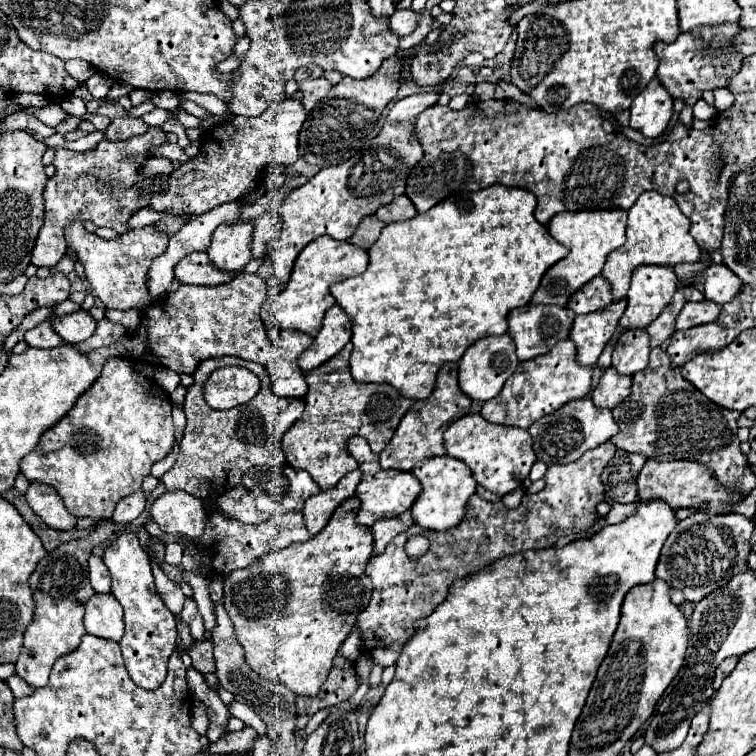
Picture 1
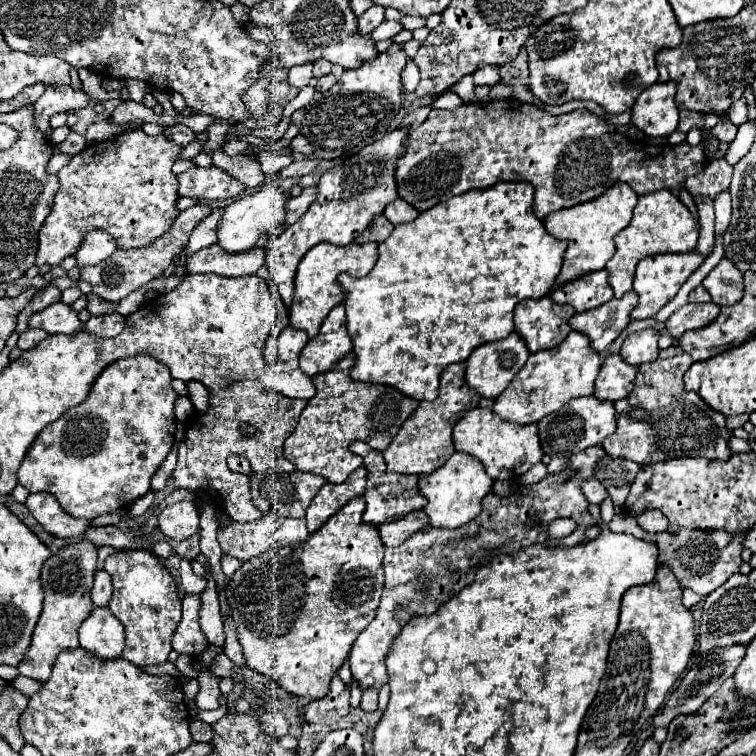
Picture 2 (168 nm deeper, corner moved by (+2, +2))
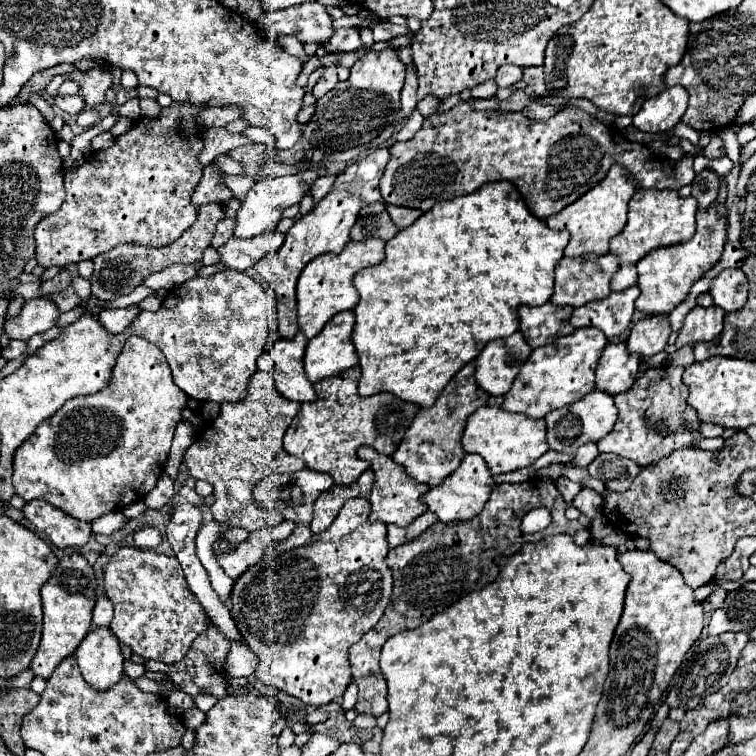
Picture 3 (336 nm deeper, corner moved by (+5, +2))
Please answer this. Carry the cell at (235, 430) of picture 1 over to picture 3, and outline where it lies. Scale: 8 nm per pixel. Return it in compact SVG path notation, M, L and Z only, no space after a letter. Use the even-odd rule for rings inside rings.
M258 370L250 379L248 393L242 402L224 402L218 416L202 428L198 440L186 450L184 464L188 474L206 480L214 488L218 500L218 520L230 526L258 532L282 522L282 514L274 510L262 510L252 500L252 488L268 474L298 472L304 468L300 458L286 454L282 448L282 436L300 410L300 402L290 402L278 394L270 374Z

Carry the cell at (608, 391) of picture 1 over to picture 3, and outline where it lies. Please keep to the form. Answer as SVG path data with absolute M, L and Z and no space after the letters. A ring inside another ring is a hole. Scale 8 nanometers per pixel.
M610 340L596 368L596 388L608 394L626 392L636 378L640 358L628 354L622 340Z

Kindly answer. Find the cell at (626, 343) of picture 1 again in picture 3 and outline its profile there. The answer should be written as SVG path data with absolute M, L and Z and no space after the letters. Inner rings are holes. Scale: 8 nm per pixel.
M646 316L638 320L628 336L628 352L640 358L650 358L664 350L670 336L670 322L666 316Z

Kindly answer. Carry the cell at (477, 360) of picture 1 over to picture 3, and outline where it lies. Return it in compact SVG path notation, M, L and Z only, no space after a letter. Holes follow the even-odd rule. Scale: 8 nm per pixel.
M514 332L508 338L488 342L474 360L474 378L478 380L478 386L492 396L506 394L530 352L532 348L522 338L522 332Z

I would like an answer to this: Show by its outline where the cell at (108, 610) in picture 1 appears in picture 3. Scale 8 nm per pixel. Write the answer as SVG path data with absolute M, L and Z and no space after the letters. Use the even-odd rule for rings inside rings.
M94 626L76 650L76 660L84 680L96 690L106 690L122 676L124 656L118 638L110 628Z

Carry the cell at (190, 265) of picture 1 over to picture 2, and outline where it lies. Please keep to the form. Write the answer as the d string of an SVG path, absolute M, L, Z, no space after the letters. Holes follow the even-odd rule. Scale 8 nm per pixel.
M219 244L201 248L187 258L189 274L217 274L217 276L251 276L265 264L267 248L251 248L243 254L229 254Z

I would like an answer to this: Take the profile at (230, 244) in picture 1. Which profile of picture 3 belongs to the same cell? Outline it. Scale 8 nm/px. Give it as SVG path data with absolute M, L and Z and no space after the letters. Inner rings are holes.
M282 176L282 178L264 178L258 184L254 184L248 192L244 202L240 204L238 212L236 212L236 226L234 226L234 236L238 238L254 238L262 232L272 230L278 220L282 218L282 212L292 206L298 204L302 200L302 196L308 192L308 188L300 182L298 176Z

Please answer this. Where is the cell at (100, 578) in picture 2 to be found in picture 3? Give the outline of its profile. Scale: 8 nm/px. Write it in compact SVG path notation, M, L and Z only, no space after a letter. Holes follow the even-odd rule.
M102 594L96 598L96 604L94 604L94 610L92 610L92 622L96 626L108 626L110 620L112 620L112 602Z

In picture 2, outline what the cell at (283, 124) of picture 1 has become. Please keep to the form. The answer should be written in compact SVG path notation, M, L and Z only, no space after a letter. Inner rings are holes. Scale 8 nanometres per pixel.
M193 166L191 170L177 176L179 180L179 196L197 196L201 200L227 200L237 198L243 194L245 186L231 178L227 172L219 168L199 168Z

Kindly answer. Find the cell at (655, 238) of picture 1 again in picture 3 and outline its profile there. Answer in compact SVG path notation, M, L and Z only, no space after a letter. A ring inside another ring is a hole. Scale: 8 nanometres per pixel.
M636 190L628 204L626 228L610 240L610 252L618 256L620 268L614 274L610 286L614 292L622 292L636 284L636 262L648 252L662 246L676 246L688 242L696 232L696 200L692 196L680 198L674 190Z

